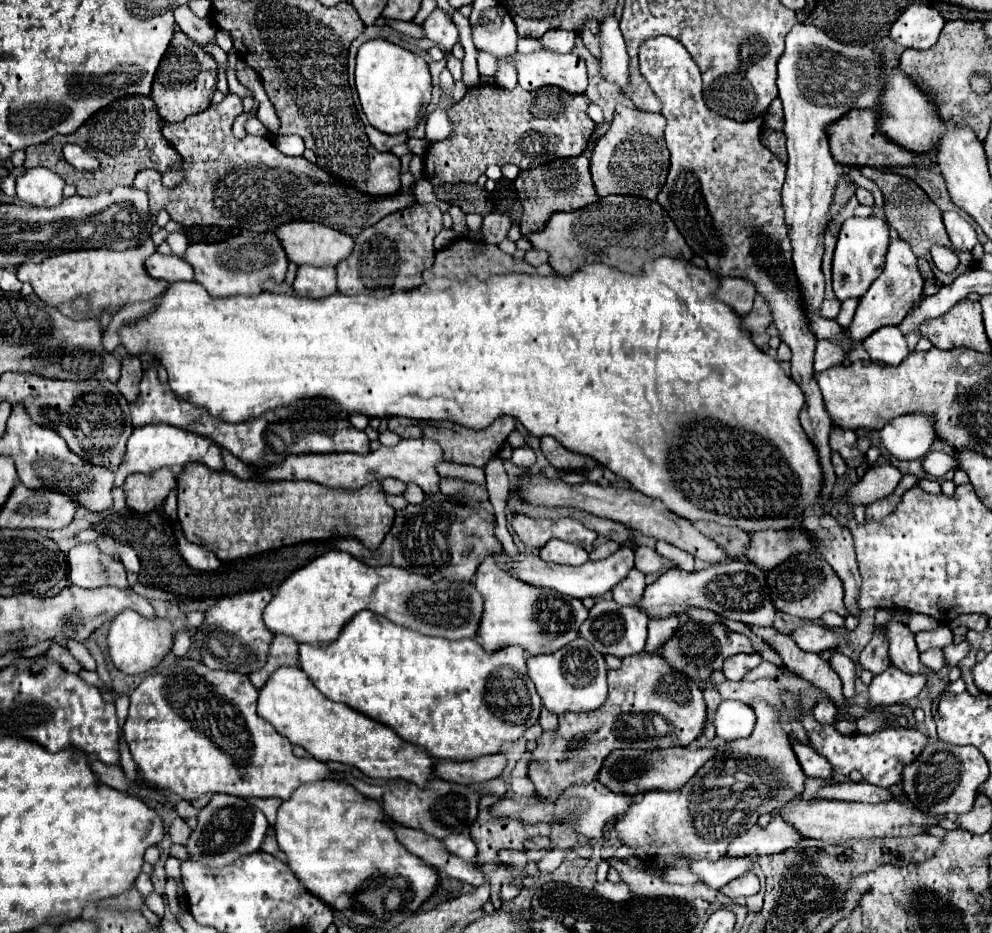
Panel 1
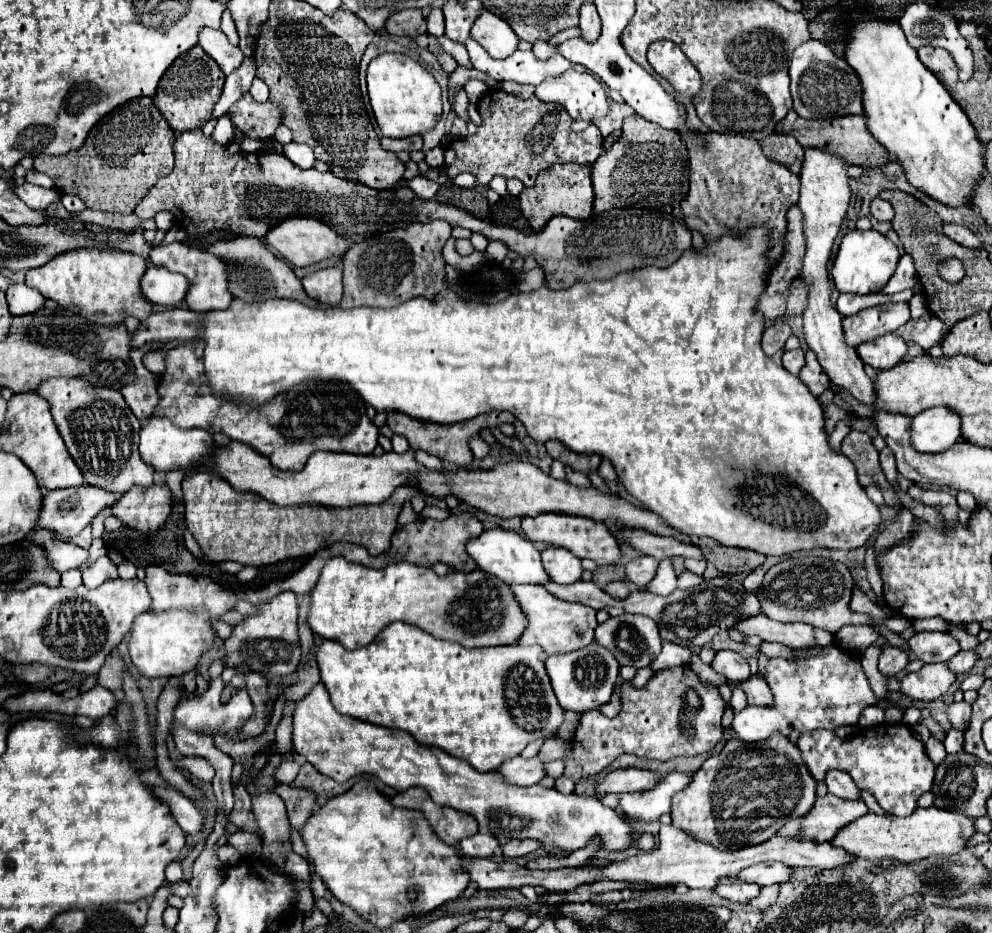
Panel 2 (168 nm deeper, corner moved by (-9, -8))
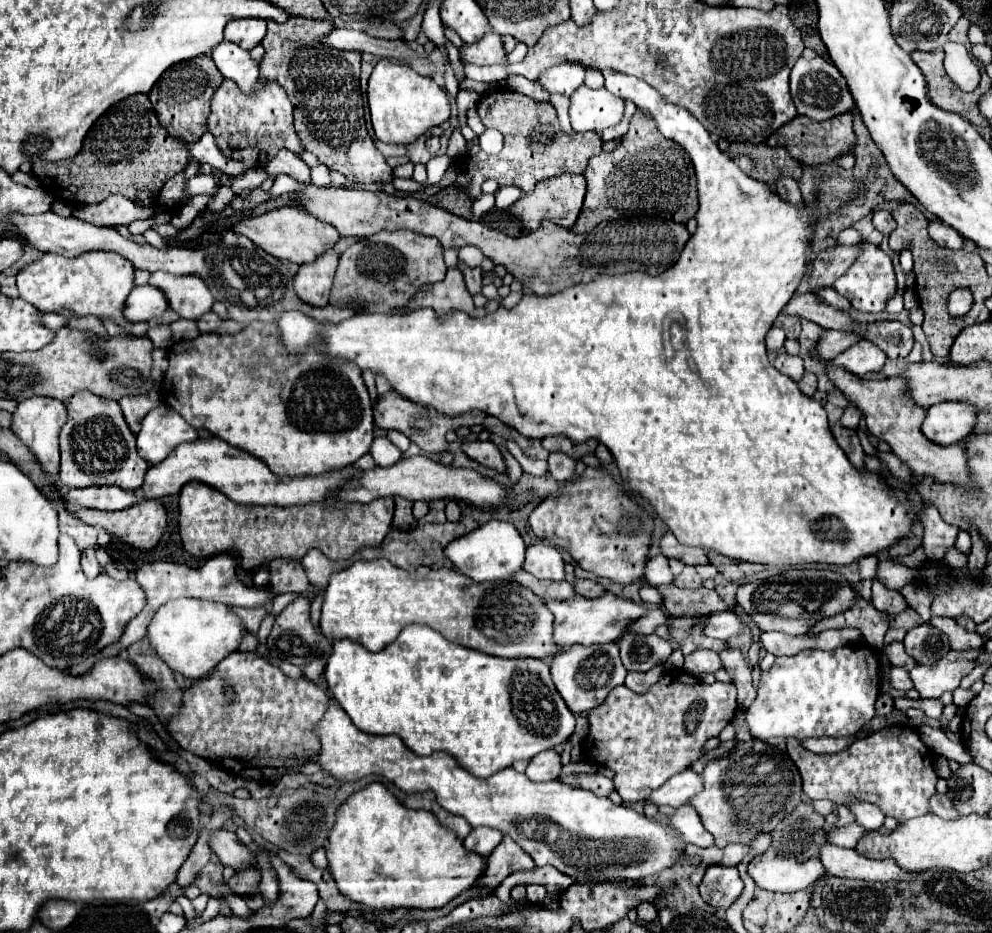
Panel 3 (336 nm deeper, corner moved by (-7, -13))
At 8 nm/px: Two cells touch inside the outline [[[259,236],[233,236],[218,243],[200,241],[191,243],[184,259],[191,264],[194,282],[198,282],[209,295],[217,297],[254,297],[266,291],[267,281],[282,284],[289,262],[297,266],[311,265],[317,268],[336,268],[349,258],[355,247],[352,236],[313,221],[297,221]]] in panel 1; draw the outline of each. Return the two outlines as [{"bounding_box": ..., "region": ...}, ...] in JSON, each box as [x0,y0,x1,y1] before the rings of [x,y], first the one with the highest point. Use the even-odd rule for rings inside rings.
[{"bounding_box":[275,221,355,268],"region":[[[297,221],[284,224],[283,227],[277,228],[275,232],[279,240],[282,241],[288,260],[294,262],[297,266],[311,265],[317,268],[336,268],[341,261],[349,258],[355,247],[354,237],[313,221]]]},{"bounding_box":[184,231,288,297],"region":[[[275,231],[258,233],[259,236],[233,236],[218,243],[200,241],[191,243],[184,259],[191,264],[194,282],[198,282],[209,295],[217,297],[254,297],[266,291],[267,281],[282,284],[285,281],[288,260],[282,241]]]}]

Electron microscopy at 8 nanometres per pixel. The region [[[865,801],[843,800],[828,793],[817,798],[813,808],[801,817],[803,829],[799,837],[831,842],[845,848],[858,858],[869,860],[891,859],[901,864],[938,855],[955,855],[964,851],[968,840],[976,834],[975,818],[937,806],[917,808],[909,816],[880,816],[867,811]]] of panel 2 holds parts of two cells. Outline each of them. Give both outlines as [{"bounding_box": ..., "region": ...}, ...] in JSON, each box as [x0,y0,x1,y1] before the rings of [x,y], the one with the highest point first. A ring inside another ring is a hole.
[{"bounding_box":[799,793,867,842],"region":[[[828,793],[817,798],[813,808],[801,817],[803,829],[799,837],[811,837],[814,841],[831,842],[836,833],[860,816],[867,814],[865,801],[843,800]]]},{"bounding_box":[831,806,976,864],"region":[[[937,806],[917,808],[909,816],[880,816],[867,811],[854,822],[839,830],[831,840],[838,848],[845,848],[858,858],[869,860],[891,859],[901,864],[938,855],[955,855],[964,851],[968,840],[976,834],[975,818]]]}]

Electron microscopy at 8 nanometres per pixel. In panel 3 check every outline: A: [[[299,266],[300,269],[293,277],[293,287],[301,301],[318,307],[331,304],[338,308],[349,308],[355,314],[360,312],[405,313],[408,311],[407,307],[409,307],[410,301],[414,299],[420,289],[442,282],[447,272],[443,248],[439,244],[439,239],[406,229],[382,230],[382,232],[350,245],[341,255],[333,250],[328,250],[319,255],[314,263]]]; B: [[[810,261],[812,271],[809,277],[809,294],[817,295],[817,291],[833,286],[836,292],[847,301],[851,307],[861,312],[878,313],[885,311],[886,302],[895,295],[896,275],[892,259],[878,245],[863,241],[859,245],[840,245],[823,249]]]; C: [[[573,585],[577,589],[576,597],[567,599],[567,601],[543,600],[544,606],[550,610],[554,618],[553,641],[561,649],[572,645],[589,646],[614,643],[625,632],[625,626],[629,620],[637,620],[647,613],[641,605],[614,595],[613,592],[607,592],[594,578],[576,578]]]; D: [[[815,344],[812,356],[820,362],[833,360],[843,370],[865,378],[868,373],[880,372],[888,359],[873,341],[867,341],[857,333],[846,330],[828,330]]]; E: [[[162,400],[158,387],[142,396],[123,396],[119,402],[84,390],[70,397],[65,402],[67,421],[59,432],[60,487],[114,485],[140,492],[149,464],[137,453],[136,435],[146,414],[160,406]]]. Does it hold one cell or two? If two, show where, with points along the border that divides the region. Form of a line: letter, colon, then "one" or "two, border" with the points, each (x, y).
A: two, border (339, 255), (329, 293), (329, 303)
B: two, border (859, 245), (858, 255), (834, 281), (833, 286)
C: two, border (606, 592), (599, 597), (586, 597), (580, 593), (578, 594)
D: two, border (863, 339), (840, 352), (833, 360)
E: two, border (119, 402), (118, 404), (125, 423), (135, 435)

